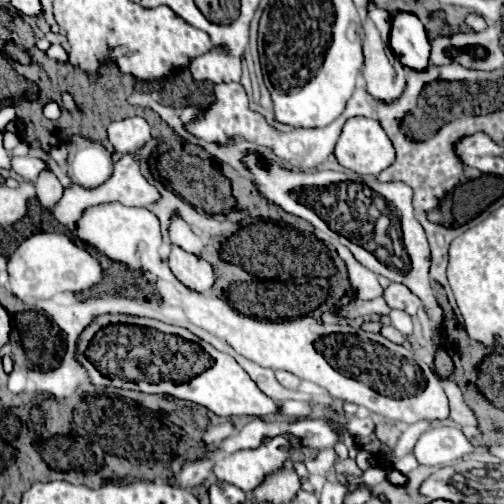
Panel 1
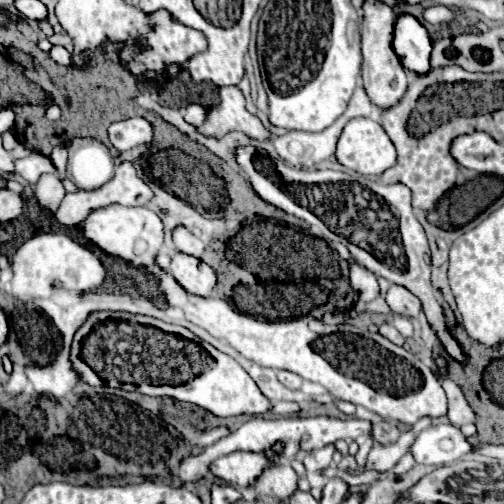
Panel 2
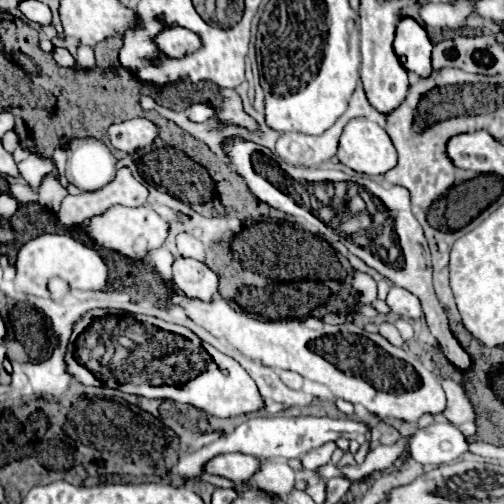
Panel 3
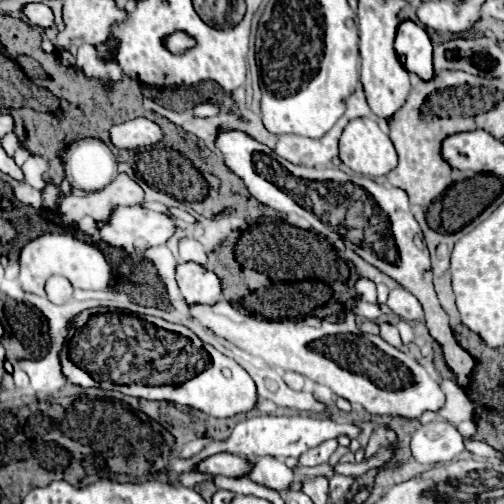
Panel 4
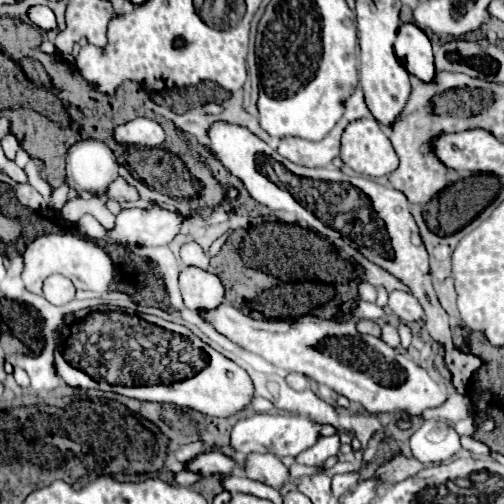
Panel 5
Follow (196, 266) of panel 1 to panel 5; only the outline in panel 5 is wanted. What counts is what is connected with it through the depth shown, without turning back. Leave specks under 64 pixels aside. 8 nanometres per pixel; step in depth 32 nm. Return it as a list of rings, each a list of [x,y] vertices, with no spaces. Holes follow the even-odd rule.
[[[184,266],[178,280],[182,298],[190,310],[216,308],[216,304],[224,302],[224,286],[220,278],[202,268]]]

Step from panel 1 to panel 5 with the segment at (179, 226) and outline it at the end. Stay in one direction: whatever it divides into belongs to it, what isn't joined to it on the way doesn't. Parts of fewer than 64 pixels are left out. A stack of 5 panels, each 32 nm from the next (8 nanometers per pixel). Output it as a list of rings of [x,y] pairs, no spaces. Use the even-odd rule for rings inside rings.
[[[186,242],[180,248],[180,258],[182,264],[196,264],[198,268],[208,268],[208,256],[202,252],[202,248],[196,242]]]

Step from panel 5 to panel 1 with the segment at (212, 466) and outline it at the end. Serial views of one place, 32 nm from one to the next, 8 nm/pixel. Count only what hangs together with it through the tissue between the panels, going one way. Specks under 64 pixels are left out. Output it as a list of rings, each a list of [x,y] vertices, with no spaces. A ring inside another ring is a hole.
[[[288,436],[264,438],[258,448],[238,450],[218,460],[214,474],[218,480],[236,484],[244,492],[250,492],[260,486],[266,476],[284,468],[284,464],[290,460],[290,450],[292,442]]]

